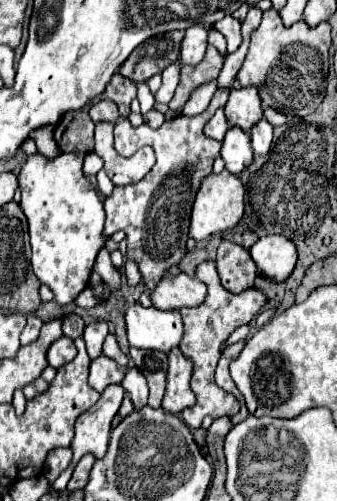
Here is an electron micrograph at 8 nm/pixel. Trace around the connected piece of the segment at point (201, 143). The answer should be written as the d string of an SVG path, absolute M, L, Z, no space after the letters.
M227 89L219 91L215 93L205 113L197 117L177 115L165 121L159 129L151 129L147 123L133 127L125 117L119 115L119 109L115 107L115 103L107 99L101 99L89 111L95 123L97 119L115 121L115 149L119 155L129 157L143 145L153 147L157 155L157 163L141 181L117 187L109 197L103 199L103 209L105 209L103 239L107 241L115 231L125 231L127 257L137 261L147 289L155 287L155 283L163 277L163 273L167 273L169 267L175 267L181 261L181 257L187 253L185 241L189 239L187 227L191 217L191 203L195 199L195 191L199 189L201 179L213 173L211 169L213 159L219 155L219 149L221 149L219 141L207 139L203 135L203 127L211 119L211 115L225 105L227 95L229 95Z

